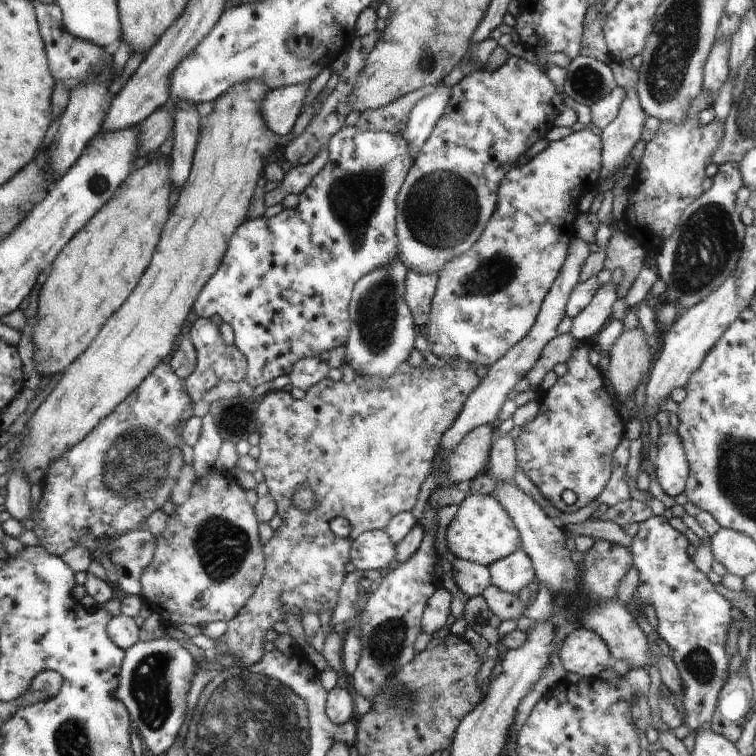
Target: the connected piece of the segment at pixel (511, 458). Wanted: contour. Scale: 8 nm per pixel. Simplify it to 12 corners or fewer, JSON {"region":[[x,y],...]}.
{"region":[[508,434],[494,436],[488,473],[514,480],[518,464],[515,442]]}

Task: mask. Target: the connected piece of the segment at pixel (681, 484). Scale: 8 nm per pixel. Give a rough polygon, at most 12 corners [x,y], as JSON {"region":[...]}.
{"region":[[670,426],[659,435],[655,476],[671,497],[685,493],[689,459]]}

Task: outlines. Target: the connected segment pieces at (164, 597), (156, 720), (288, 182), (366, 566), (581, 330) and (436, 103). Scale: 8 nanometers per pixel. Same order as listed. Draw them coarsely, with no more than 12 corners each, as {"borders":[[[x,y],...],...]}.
{"borders":[[[196,476],[155,537],[144,603],[228,623],[265,575],[254,508]],[[178,638],[125,650],[120,700],[155,755],[176,742],[197,662]],[[328,144],[265,194],[266,208],[300,195],[328,162]],[[379,529],[353,543],[350,563],[356,571],[385,569],[396,544]],[[610,281],[571,320],[568,333],[583,343],[612,318],[617,299]],[[431,88],[409,115],[403,135],[415,159],[448,100],[449,88]]]}

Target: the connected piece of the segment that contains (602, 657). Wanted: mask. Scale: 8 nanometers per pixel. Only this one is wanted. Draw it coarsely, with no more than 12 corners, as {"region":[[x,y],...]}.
{"region":[[580,626],[558,653],[567,672],[597,678],[610,658],[596,633]]}

